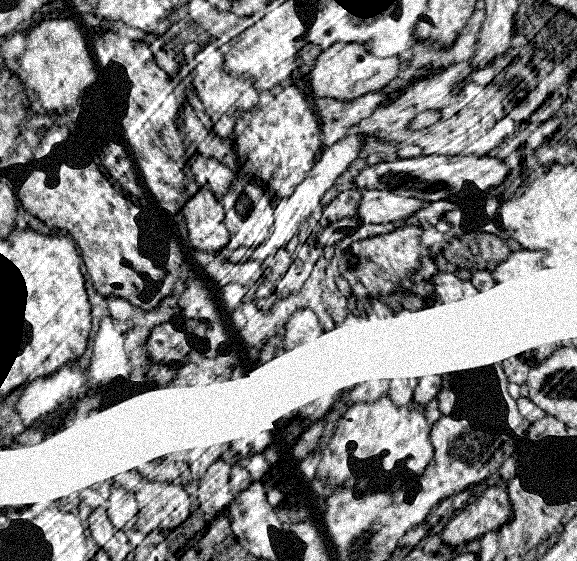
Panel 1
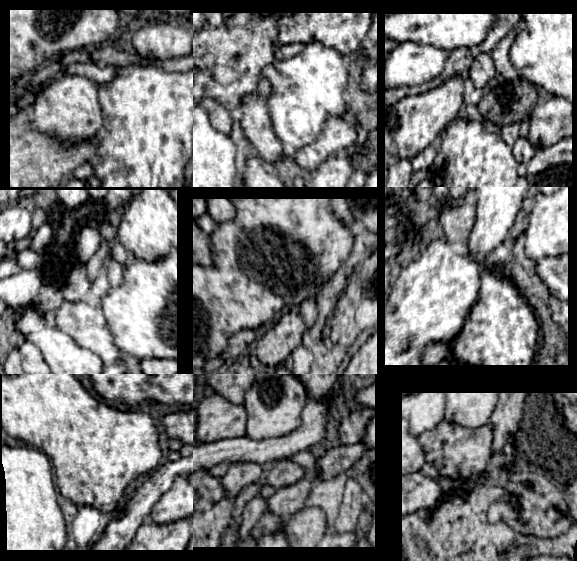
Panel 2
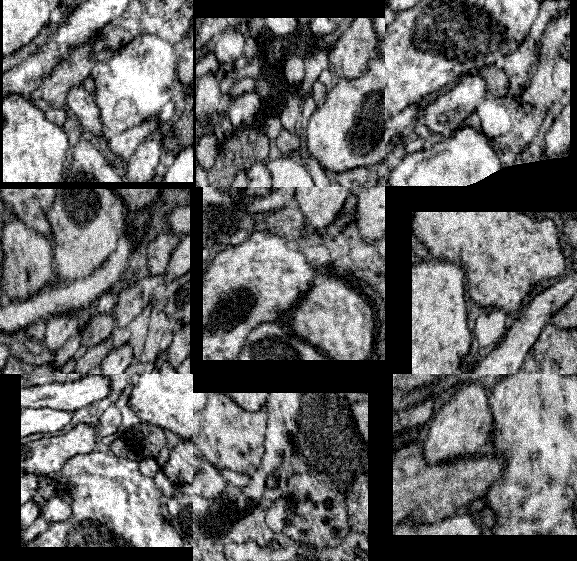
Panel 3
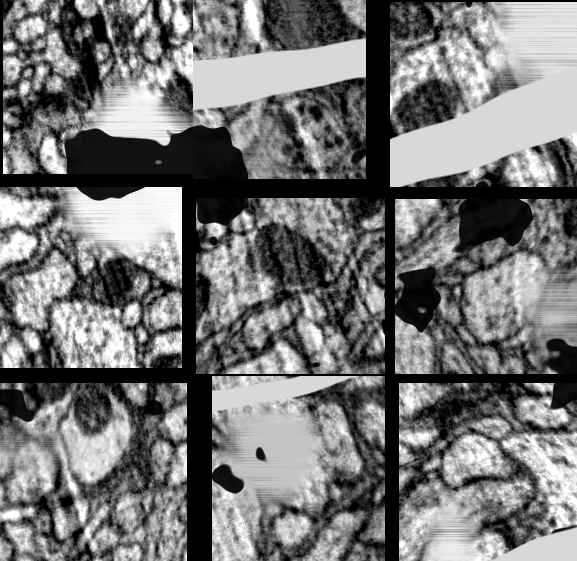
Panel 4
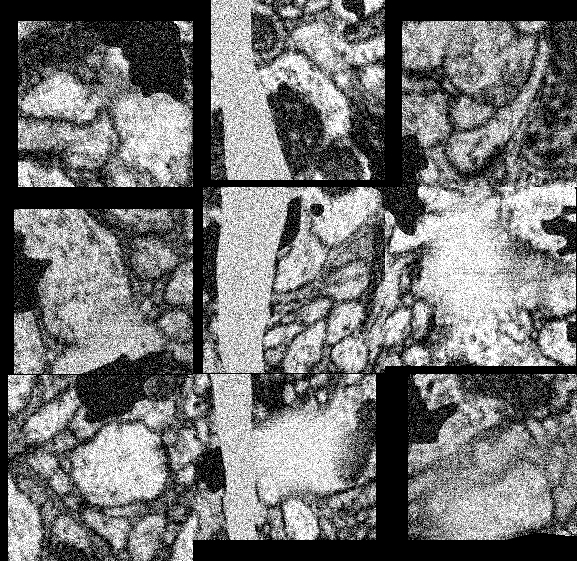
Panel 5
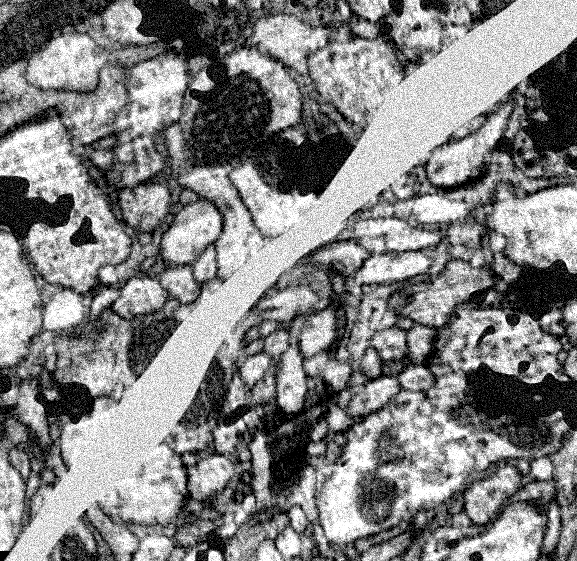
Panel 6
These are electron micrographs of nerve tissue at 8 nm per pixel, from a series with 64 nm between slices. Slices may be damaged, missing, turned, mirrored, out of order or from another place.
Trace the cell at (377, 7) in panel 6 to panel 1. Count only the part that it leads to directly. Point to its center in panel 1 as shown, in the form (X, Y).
(344, 75)

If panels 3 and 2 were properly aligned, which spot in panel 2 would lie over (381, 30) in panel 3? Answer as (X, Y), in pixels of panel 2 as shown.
(172, 202)

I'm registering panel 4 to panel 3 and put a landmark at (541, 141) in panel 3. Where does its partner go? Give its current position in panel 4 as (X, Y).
(352, 361)

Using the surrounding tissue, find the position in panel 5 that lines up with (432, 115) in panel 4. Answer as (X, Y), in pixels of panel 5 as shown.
(299, 132)

